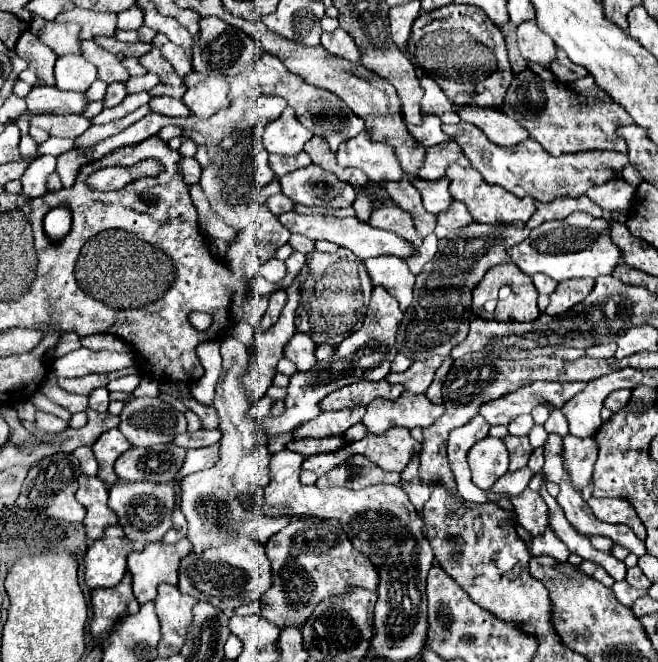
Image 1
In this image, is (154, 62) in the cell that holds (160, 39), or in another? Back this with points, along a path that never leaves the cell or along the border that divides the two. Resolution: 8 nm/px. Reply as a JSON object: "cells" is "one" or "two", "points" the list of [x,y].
{"cells":"two","points":[[154,47],[161,51],[165,60],[171,63],[175,72],[183,79]]}

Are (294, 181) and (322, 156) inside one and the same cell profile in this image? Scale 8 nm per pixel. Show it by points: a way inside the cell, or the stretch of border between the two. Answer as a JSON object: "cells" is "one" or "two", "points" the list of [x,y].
{"cells":"two","points":[[312,163],[320,166],[327,172],[336,174],[338,179],[344,181]]}

